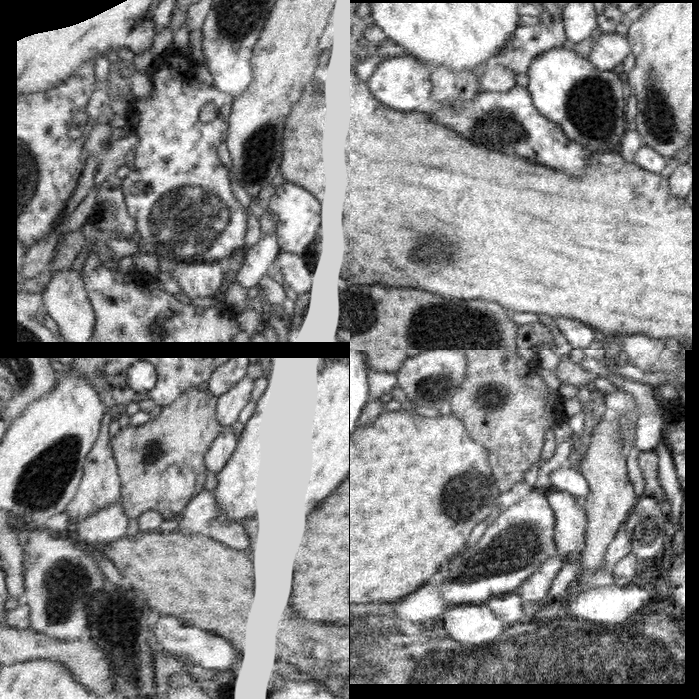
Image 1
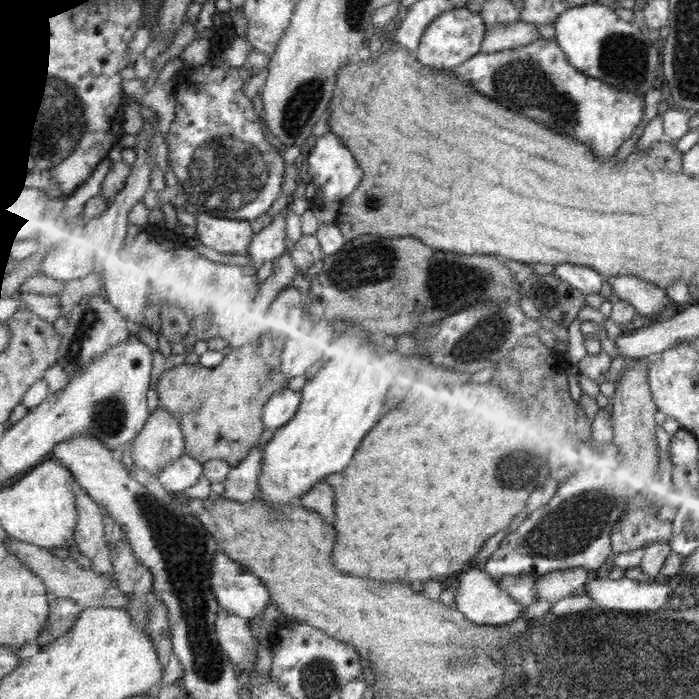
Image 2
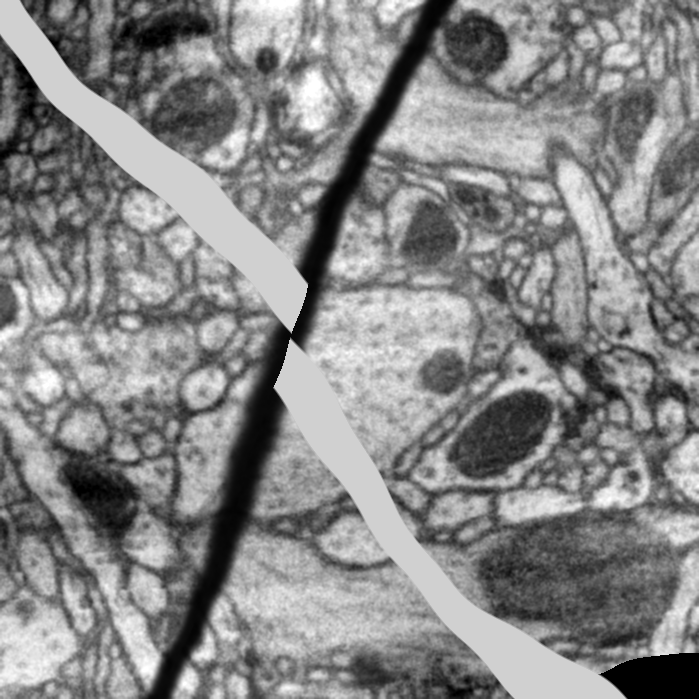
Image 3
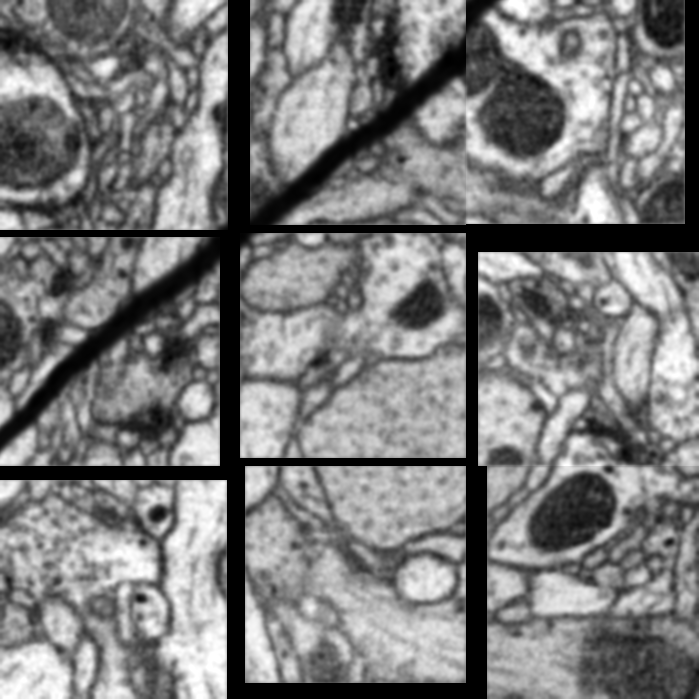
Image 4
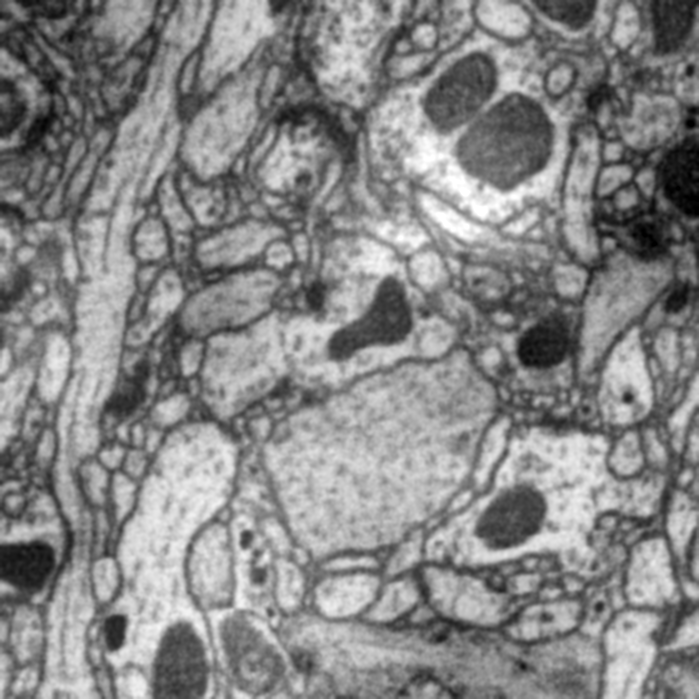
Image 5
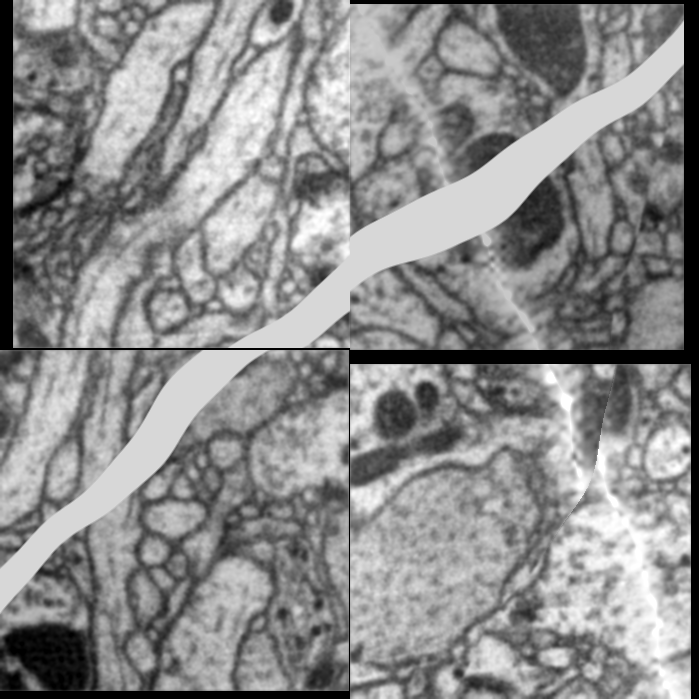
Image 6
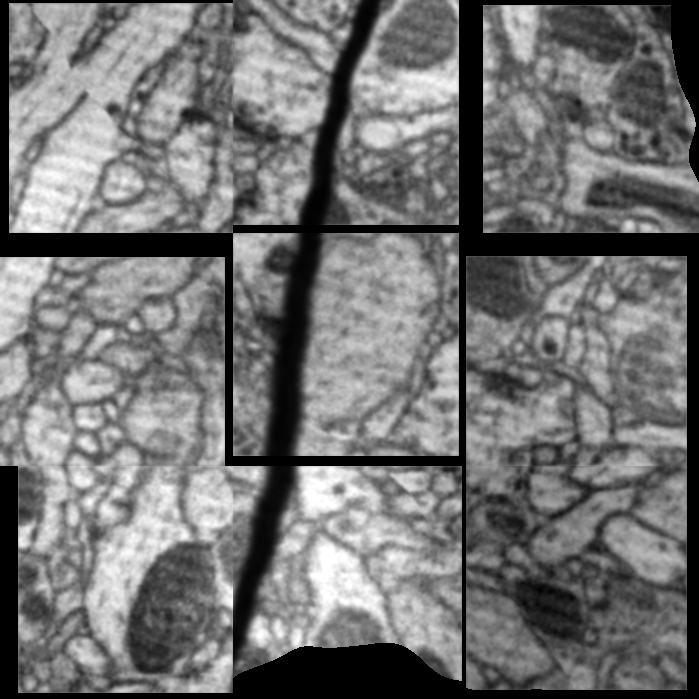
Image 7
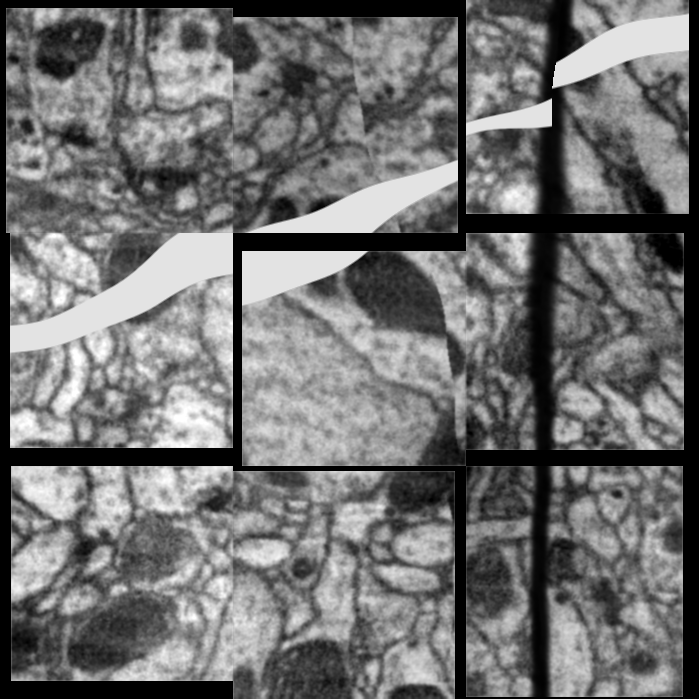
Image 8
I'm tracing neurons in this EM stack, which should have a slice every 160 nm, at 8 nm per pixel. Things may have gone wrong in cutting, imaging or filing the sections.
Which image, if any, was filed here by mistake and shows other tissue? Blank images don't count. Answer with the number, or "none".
none

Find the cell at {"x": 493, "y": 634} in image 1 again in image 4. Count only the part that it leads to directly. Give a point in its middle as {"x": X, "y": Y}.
{"x": 425, "y": 578}

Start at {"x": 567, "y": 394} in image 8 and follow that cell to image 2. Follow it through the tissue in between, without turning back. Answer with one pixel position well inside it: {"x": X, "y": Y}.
{"x": 284, "y": 405}

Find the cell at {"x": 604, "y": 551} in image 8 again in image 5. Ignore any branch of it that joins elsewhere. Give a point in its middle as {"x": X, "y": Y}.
{"x": 97, "y": 481}

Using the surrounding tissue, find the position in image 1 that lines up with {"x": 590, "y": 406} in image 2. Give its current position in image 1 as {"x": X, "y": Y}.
{"x": 565, "y": 426}

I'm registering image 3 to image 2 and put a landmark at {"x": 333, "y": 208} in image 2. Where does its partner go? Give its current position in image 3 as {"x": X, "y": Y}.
{"x": 309, "y": 149}

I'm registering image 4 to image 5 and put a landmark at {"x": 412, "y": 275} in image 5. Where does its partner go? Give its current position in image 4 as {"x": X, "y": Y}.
{"x": 449, "y": 256}

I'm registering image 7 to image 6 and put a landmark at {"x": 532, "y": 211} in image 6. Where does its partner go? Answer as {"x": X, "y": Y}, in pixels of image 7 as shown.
{"x": 435, "y": 33}

